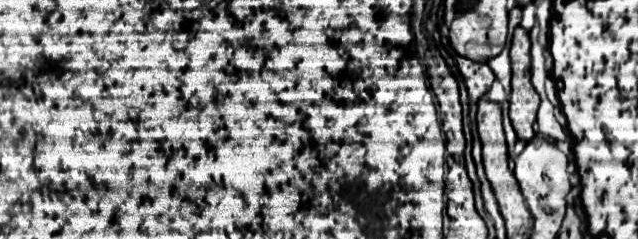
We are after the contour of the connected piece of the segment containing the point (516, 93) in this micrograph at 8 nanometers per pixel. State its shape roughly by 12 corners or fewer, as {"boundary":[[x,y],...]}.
{"boundary":[[516,26],[510,120],[534,136],[540,96],[530,82],[530,36]]}

